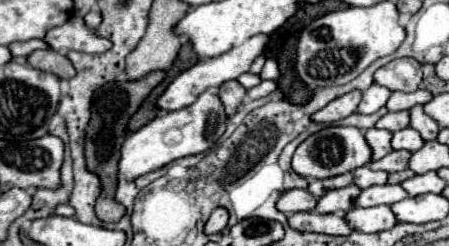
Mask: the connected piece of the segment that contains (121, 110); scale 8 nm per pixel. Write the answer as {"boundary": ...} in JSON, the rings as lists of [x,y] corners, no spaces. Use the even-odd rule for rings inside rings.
{"boundary":[[[155,71],[139,81],[123,81],[123,83],[107,83],[99,91],[95,91],[91,101],[91,121],[85,131],[85,161],[87,169],[95,175],[99,175],[101,181],[101,195],[95,203],[95,213],[101,221],[119,221],[125,215],[125,207],[119,205],[113,195],[117,187],[117,163],[119,163],[119,151],[127,137],[127,123],[131,115],[139,109],[143,99],[151,93],[155,85],[163,81],[165,73]]]}

